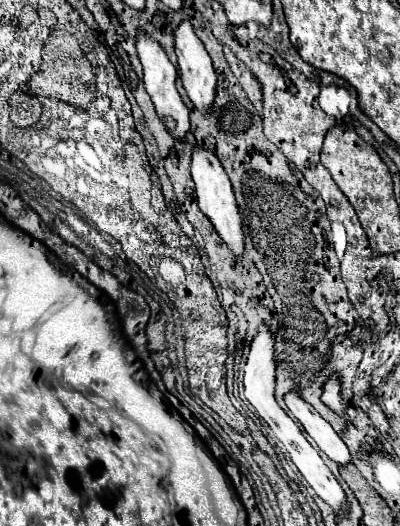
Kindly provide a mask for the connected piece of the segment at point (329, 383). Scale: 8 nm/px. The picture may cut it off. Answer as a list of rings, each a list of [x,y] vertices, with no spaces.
[[[330,373],[330,377],[324,381],[324,385],[322,385],[322,403],[328,407],[328,409],[332,409],[336,415],[340,415],[342,419],[346,419],[348,421],[348,407],[346,407],[346,403],[344,403],[344,399],[342,399],[342,389],[340,389],[340,377],[338,377],[338,373]]]

